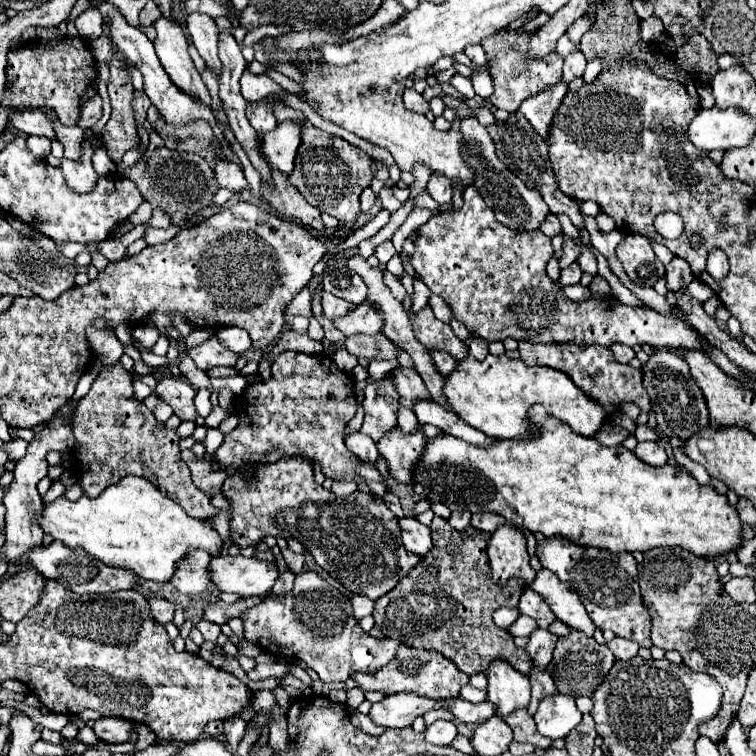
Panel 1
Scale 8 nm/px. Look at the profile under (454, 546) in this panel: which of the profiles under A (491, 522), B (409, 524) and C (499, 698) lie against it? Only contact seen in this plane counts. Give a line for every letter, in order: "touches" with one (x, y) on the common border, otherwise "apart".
A: touches (480, 529)
B: touches (431, 541)
C: touches (508, 664)

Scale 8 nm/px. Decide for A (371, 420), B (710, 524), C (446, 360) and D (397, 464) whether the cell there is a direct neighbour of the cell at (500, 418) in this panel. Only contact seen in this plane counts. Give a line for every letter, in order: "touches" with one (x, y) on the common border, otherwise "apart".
A: apart
B: touches (538, 429)
C: touches (453, 370)
D: apart

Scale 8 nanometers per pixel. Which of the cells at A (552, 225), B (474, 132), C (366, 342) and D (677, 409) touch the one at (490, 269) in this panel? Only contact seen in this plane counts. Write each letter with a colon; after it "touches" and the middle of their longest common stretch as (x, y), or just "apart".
A: touches (544, 234)
B: touches (496, 215)
C: apart
D: touches (668, 348)

